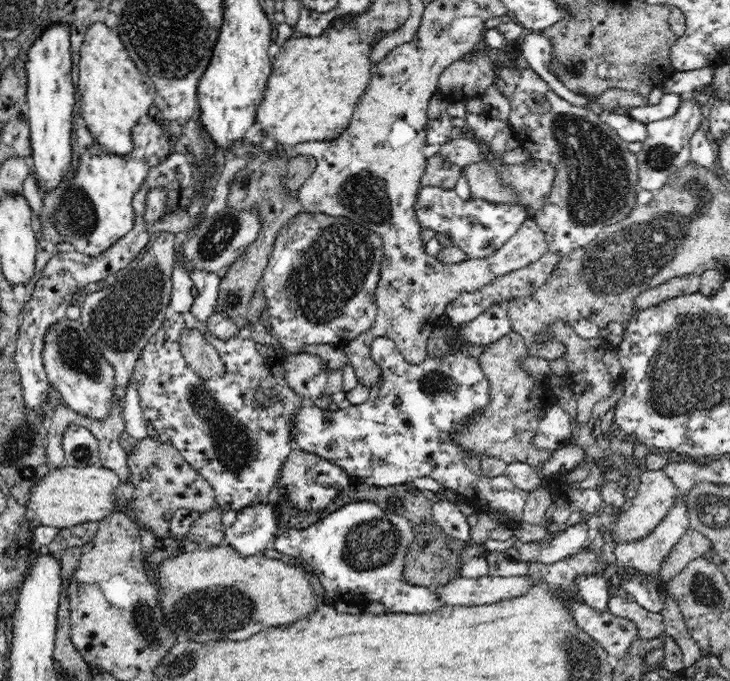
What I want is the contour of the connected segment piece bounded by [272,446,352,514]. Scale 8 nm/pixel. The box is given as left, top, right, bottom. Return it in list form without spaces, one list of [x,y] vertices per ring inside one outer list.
[[[296,446],[284,460],[276,484],[272,488],[283,488],[283,498],[301,512],[309,514],[325,509],[350,484],[350,478],[352,477],[338,465]]]

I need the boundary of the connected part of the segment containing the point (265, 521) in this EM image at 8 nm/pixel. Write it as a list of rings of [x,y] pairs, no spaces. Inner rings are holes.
[[[254,504],[241,508],[235,522],[225,528],[224,543],[240,556],[261,555],[271,546],[278,532],[278,516],[270,504]]]

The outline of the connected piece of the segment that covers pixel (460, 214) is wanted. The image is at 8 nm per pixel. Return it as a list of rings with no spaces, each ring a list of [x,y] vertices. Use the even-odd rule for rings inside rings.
[[[422,186],[416,202],[416,221],[420,227],[430,229],[452,239],[452,244],[466,254],[467,259],[486,258],[497,252],[528,220],[529,214],[521,206],[490,203],[481,199],[462,200],[454,189]]]

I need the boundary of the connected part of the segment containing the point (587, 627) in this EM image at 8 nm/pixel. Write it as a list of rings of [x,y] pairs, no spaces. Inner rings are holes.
[[[570,599],[565,604],[576,624],[618,660],[639,638],[637,626],[629,618],[616,616],[610,611],[598,611],[583,600]]]

